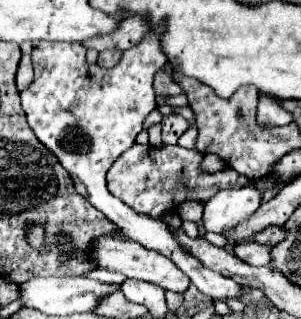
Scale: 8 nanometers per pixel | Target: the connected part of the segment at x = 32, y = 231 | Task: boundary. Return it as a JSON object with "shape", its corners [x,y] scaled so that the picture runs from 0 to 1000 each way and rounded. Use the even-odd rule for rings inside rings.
{"shape":[[[120,705],[120,712],[93,712],[93,762],[106,774],[140,774],[146,768],[146,712]]]}

